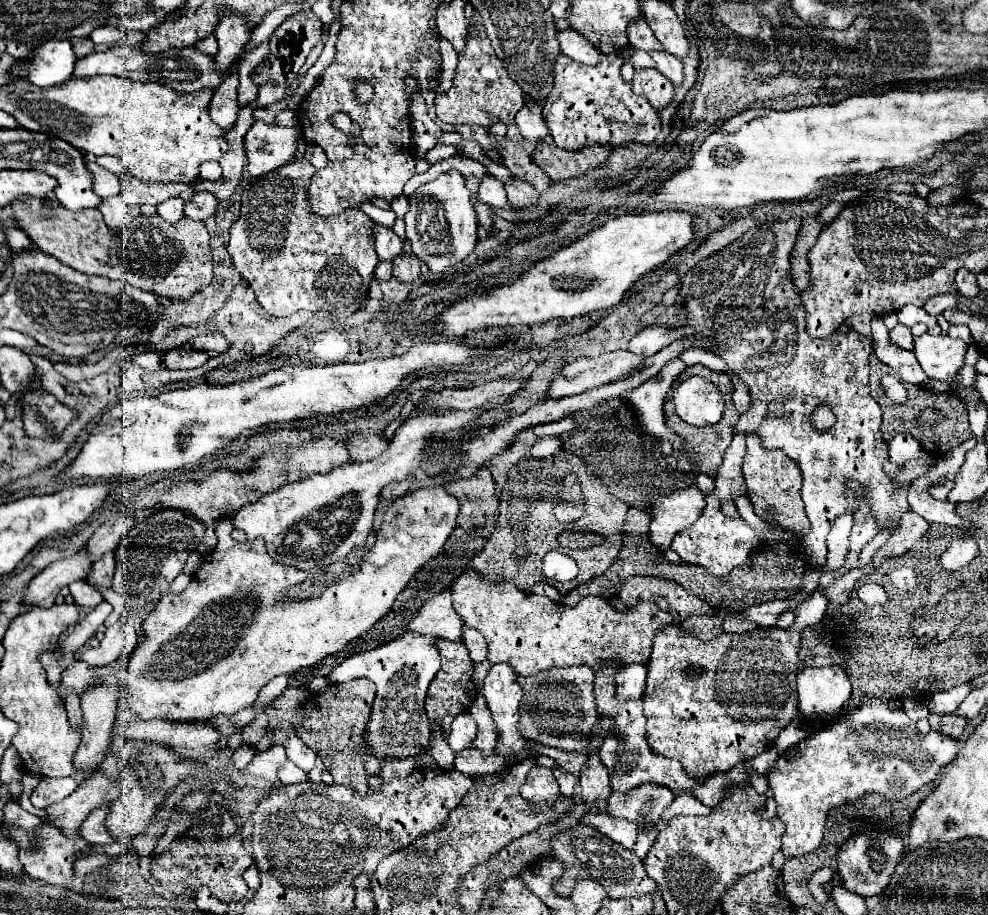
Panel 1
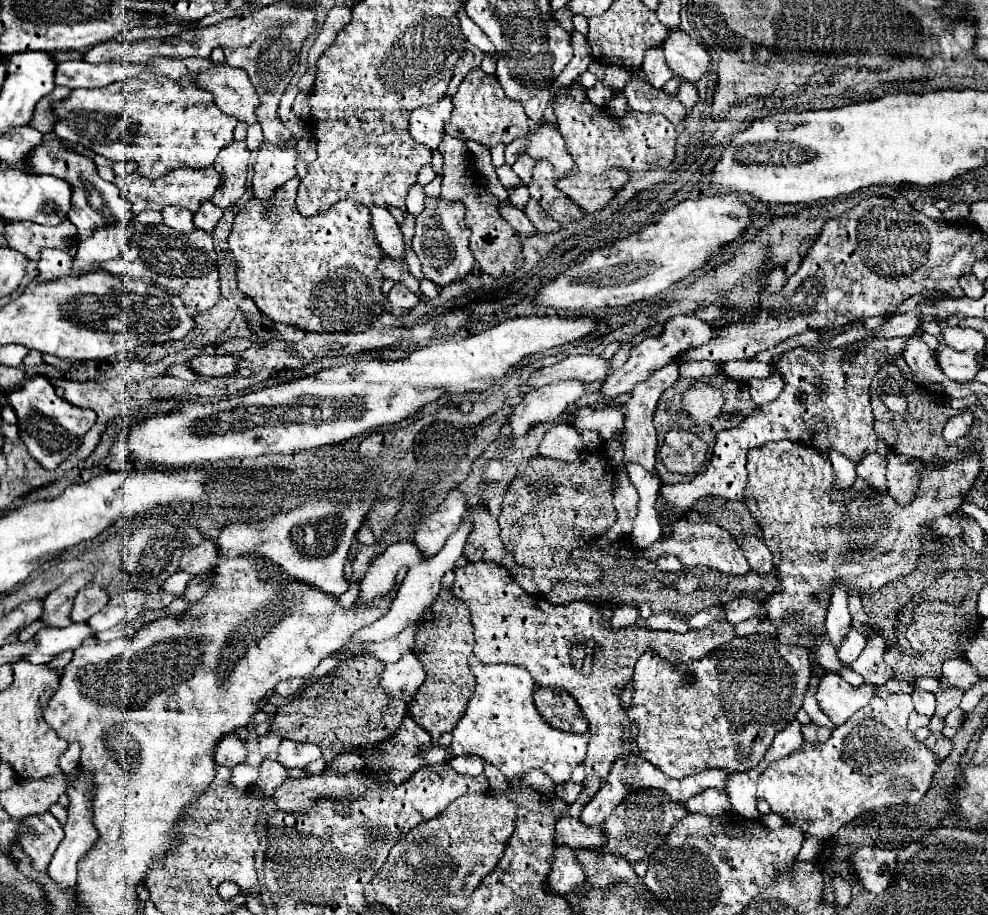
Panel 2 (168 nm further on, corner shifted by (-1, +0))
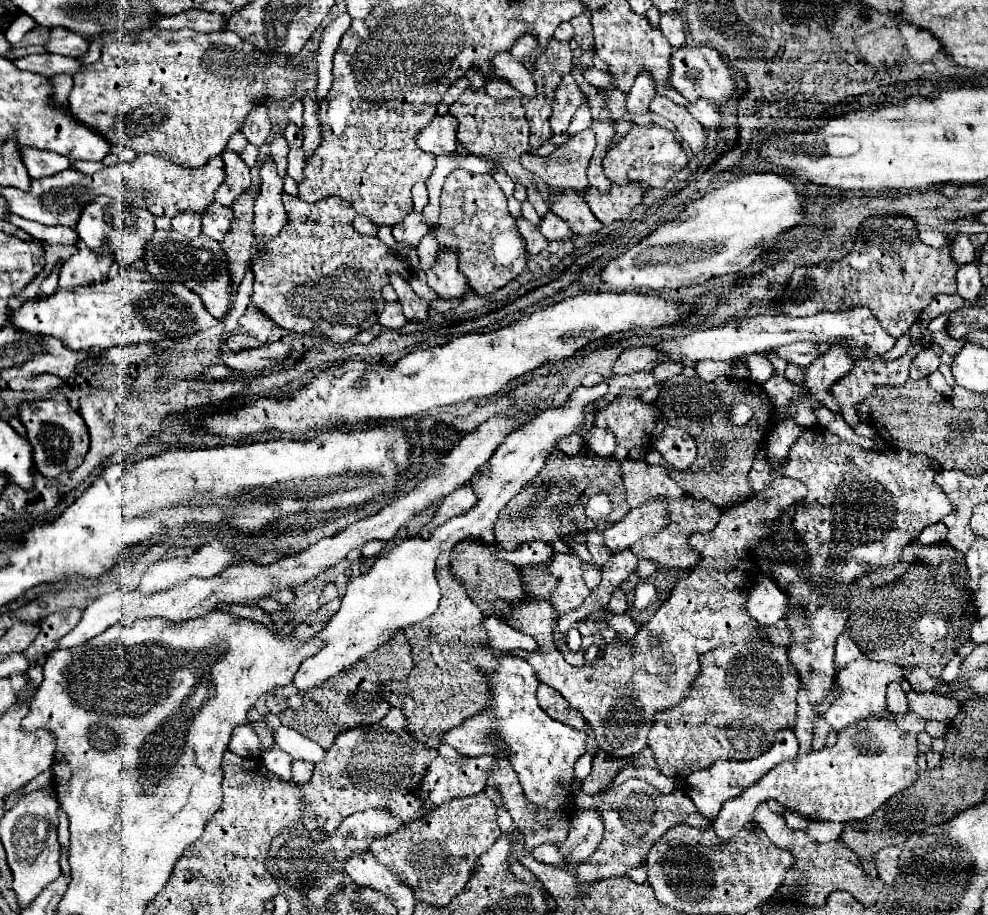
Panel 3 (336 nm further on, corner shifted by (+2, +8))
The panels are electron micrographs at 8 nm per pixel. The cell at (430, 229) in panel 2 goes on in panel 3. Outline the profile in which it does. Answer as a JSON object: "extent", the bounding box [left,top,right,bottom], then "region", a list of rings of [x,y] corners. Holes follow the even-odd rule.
{"extent":[425,251,469,299],"region":[[[455,251],[437,253],[433,267],[429,267],[425,271],[425,275],[427,275],[429,287],[439,297],[445,297],[445,299],[459,299],[469,289],[467,279],[463,279],[463,275],[459,275]]]}

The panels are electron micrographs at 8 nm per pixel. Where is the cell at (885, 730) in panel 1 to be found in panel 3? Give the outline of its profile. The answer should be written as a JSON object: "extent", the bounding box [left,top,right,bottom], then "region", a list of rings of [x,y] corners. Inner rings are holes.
{"extent":[713,713,919,841],"region":[[[895,713],[871,715],[859,719],[855,727],[847,727],[837,733],[837,743],[823,747],[821,751],[809,751],[807,755],[783,761],[763,775],[757,783],[747,787],[739,797],[723,803],[717,819],[713,821],[715,833],[729,841],[743,828],[754,822],[754,812],[759,803],[777,799],[785,809],[801,813],[811,821],[851,821],[867,817],[867,807],[873,803],[887,803],[899,791],[911,787],[919,777],[919,751],[917,737],[903,733],[897,727]]]}

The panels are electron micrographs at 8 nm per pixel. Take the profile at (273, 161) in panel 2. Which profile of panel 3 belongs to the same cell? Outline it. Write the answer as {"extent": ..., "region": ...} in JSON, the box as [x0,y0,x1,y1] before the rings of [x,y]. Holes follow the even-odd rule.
{"extent":[253,155,287,239],"region":[[[271,155],[265,157],[259,165],[259,177],[261,191],[255,201],[253,233],[261,239],[261,235],[277,235],[287,225],[287,215],[281,201],[283,181],[277,173],[277,165]]]}

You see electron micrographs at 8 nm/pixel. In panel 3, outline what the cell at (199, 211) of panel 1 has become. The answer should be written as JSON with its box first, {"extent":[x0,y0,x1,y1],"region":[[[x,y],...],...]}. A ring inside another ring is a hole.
{"extent":[201,203,233,241],"region":[[[213,203],[213,207],[207,209],[207,215],[203,215],[201,221],[203,233],[215,241],[223,241],[223,235],[229,229],[231,219],[233,219],[233,211],[229,207]]]}

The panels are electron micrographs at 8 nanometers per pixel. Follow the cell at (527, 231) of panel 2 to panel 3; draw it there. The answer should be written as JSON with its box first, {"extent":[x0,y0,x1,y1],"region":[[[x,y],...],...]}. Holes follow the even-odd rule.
{"extent":[517,217,547,255],"region":[[[517,217],[517,229],[525,239],[525,247],[529,255],[537,255],[541,249],[547,247],[547,239],[541,235],[539,227],[533,225],[531,221],[527,221],[525,217]]]}

